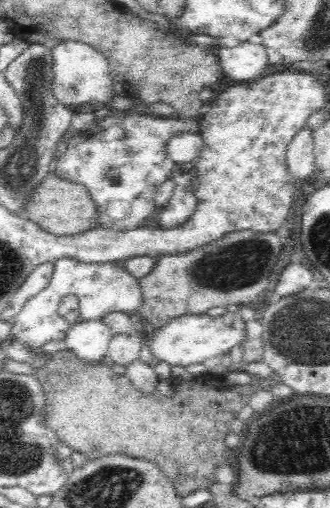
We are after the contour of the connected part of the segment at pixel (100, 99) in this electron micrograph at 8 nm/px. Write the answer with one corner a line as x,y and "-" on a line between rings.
62,42
52,50
54,59
52,93
68,107
75,108
81,104
95,103
95,107
113,104
114,80
107,58
95,48
83,42

